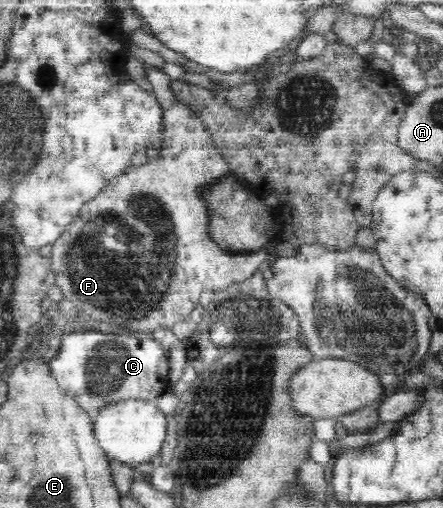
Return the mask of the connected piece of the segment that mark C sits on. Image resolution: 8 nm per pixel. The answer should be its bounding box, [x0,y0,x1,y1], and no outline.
[46,331,171,414]

